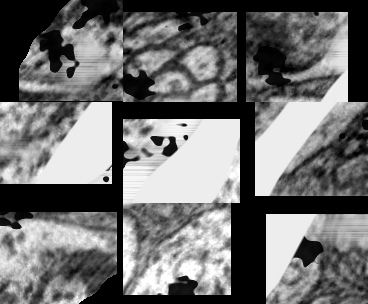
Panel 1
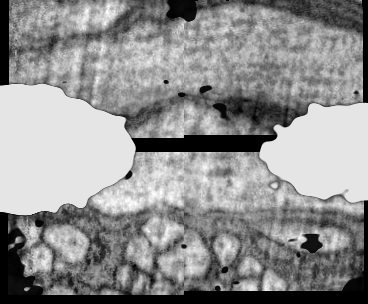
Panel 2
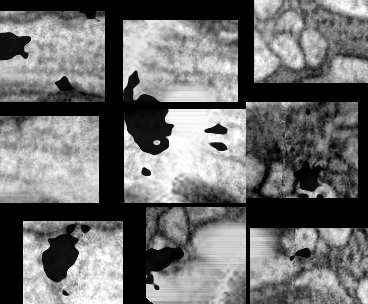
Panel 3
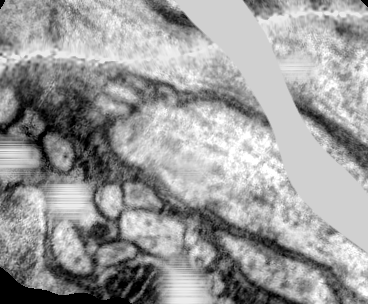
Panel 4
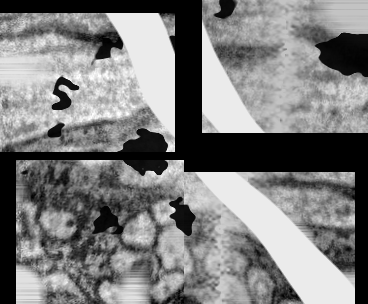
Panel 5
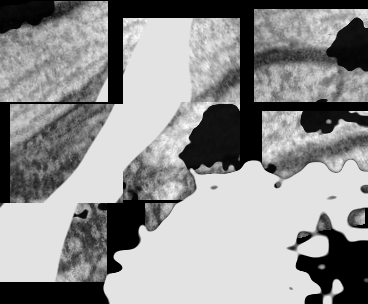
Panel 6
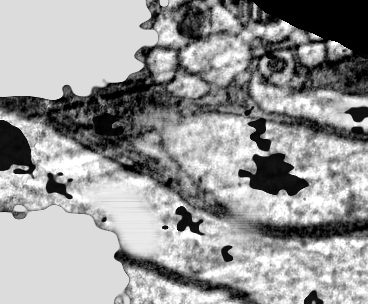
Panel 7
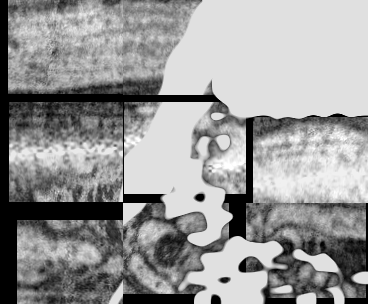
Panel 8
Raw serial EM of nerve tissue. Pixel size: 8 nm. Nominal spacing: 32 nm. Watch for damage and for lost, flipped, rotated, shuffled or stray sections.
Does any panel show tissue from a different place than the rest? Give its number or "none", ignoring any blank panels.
1

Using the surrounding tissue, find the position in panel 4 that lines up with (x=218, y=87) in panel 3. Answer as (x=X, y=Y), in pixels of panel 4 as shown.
(x=303, y=235)

